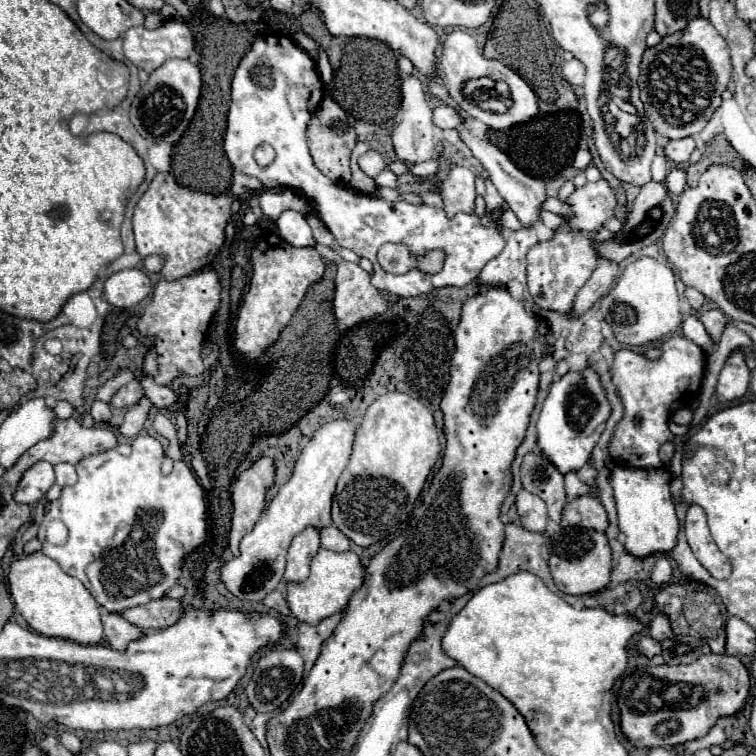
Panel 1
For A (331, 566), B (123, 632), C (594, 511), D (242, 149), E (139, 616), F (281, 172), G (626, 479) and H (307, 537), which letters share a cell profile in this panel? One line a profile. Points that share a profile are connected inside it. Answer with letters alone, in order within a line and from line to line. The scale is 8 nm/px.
A
B
C
D F
E
G
H

